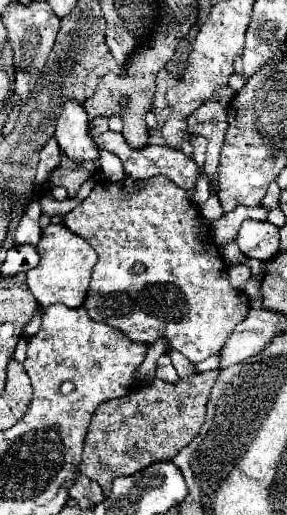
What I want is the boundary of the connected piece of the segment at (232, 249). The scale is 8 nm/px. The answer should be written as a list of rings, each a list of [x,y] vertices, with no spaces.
[[[232,241],[232,243],[228,243],[228,245],[224,245],[224,247],[222,247],[222,257],[224,257],[224,261],[226,261],[226,263],[236,265],[236,263],[242,263],[246,255],[244,255],[244,253],[240,253],[238,245]]]

